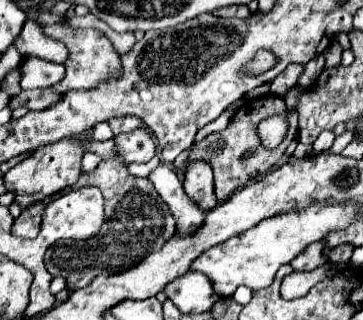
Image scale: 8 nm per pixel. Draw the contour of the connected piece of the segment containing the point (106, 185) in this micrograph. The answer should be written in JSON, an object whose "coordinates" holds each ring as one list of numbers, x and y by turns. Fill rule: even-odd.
{"coordinates":[[105,160,93,170,93,186,101,188,103,198,105,198,105,224,101,236,93,242,65,242,65,244,55,244,45,252,45,266,51,276,65,276,67,288,69,290,79,290,85,288,97,274,107,272,121,272,127,270,129,266,135,266,145,254,151,254,153,250,159,250,177,230,177,222,173,220,173,214,165,202,161,202,159,194,153,190,153,184,147,178,135,178,127,172,127,164,121,160]]}

